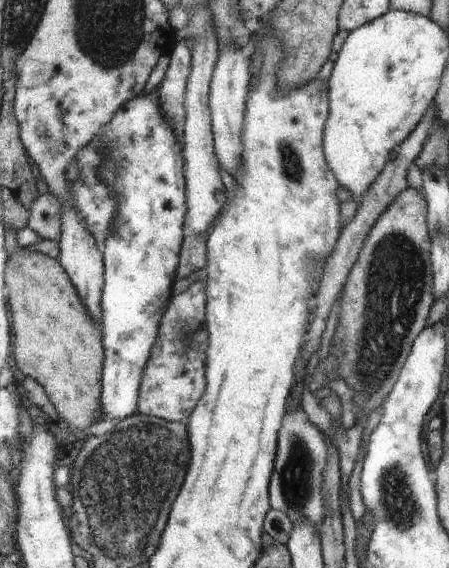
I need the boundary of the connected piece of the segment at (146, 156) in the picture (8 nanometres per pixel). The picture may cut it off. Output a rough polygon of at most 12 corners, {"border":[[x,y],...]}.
{"border":[[157,92],[98,134],[101,420],[137,412],[185,237],[180,140]]}

